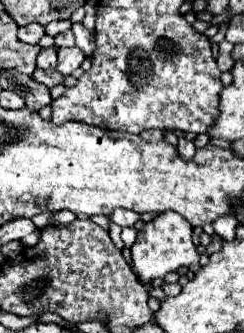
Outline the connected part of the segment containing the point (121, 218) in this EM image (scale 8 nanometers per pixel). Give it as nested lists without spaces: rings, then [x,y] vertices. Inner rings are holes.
[[[116,209],[116,211],[110,215],[110,219],[112,219],[116,225],[120,225],[120,227],[132,227],[132,225],[140,219],[140,215],[138,215],[136,211],[130,211],[130,209]]]

